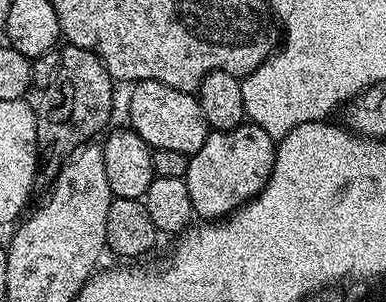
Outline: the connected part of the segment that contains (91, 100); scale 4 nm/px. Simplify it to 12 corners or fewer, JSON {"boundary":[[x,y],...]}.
{"boundary":[[65,44],[34,105],[38,173],[103,134],[114,82],[102,59]]}

